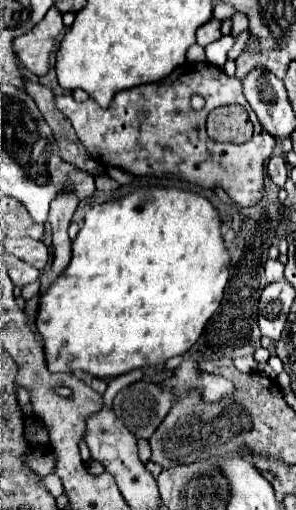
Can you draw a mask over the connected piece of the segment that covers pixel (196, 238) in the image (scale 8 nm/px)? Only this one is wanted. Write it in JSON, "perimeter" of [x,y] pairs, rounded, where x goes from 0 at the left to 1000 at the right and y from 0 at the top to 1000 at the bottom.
{"perimeter":[[[476,365],[456,376],[402,388],[395,396],[355,396],[314,404],[280,435],[280,447],[267,451],[260,467],[247,471],[247,490],[240,490],[240,514],[226,518],[220,533],[206,533],[186,553],[152,569],[145,580],[132,580],[132,604],[118,620],[118,639],[145,663],[145,682],[152,682],[152,706],[159,722],[172,729],[301,729],[321,741],[389,741],[409,733],[429,733],[456,722],[483,718],[537,718],[557,714],[571,702],[625,694],[679,659],[699,627],[720,620],[720,612],[740,604],[753,569],[774,549],[774,494],[753,478],[753,459],[747,459],[747,431],[740,420],[726,416],[720,400],[659,376],[625,376],[598,369],[530,369],[530,365]]]}

